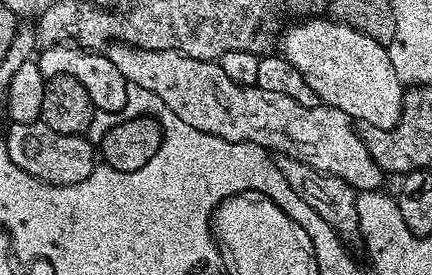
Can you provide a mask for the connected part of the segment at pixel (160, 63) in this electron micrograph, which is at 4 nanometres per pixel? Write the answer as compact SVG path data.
M110 43L105 46L104 52L116 71L120 71L120 75L124 75L129 84L144 87L144 91L152 91L152 95L160 95L160 99L164 99L166 106L180 115L184 123L197 125L200 131L211 133L225 141L247 141L271 154L291 157L308 167L316 167L316 171L324 171L328 175L344 179L358 191L383 188L382 169L372 159L363 134L354 130L357 129L355 122L344 115L344 111L321 103L316 107L304 107L304 103L296 103L296 99L288 99L288 95L280 95L277 91L264 91L257 85L237 85L232 83L232 79L228 79L228 75L224 75L217 61L192 59L171 49L152 51L125 43Z

